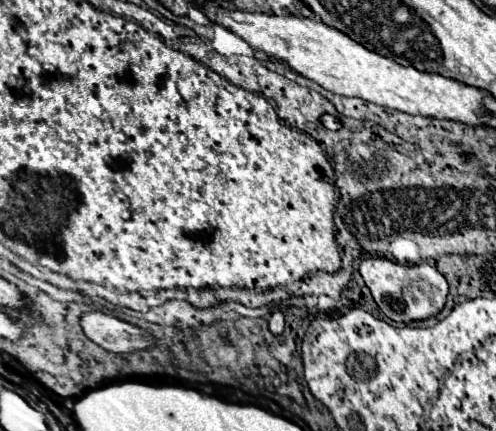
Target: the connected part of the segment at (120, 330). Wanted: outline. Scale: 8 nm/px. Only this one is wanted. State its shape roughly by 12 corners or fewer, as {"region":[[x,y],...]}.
{"region":[[100,311],[80,315],[88,339],[112,353],[148,349],[144,329]]}

